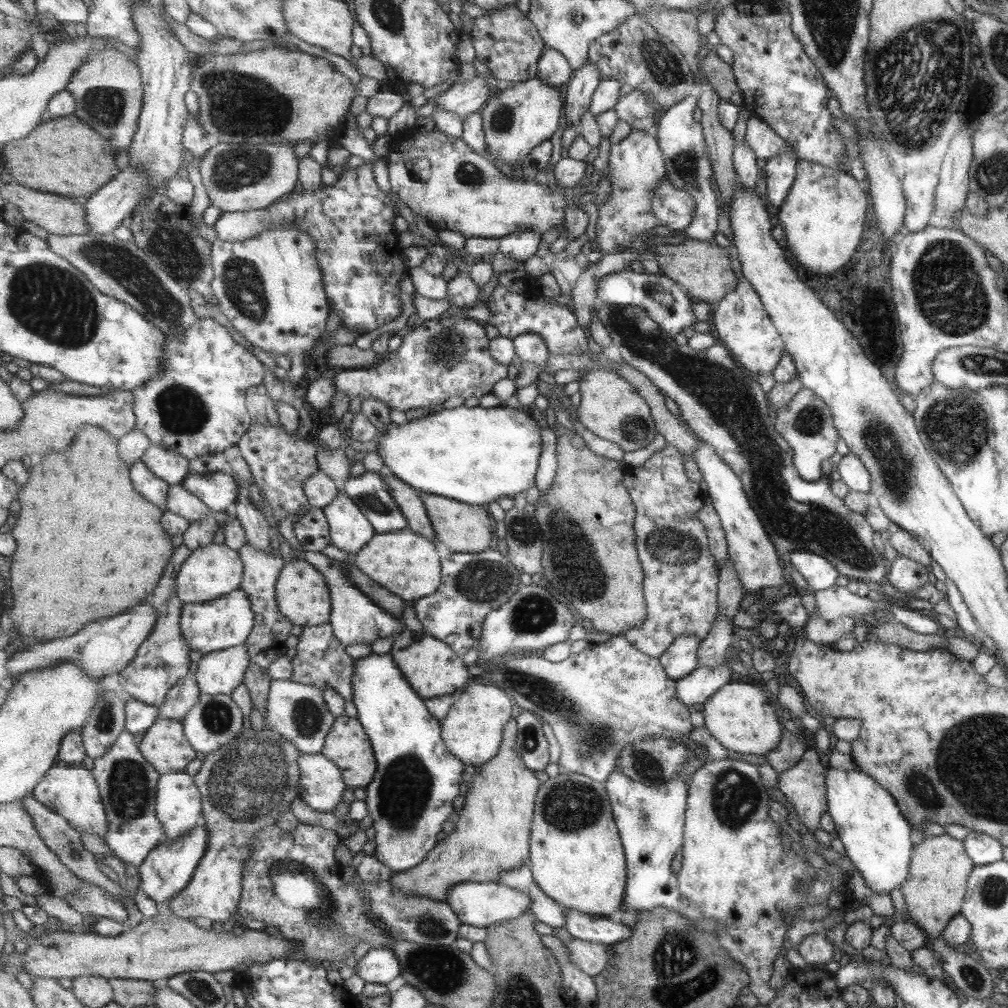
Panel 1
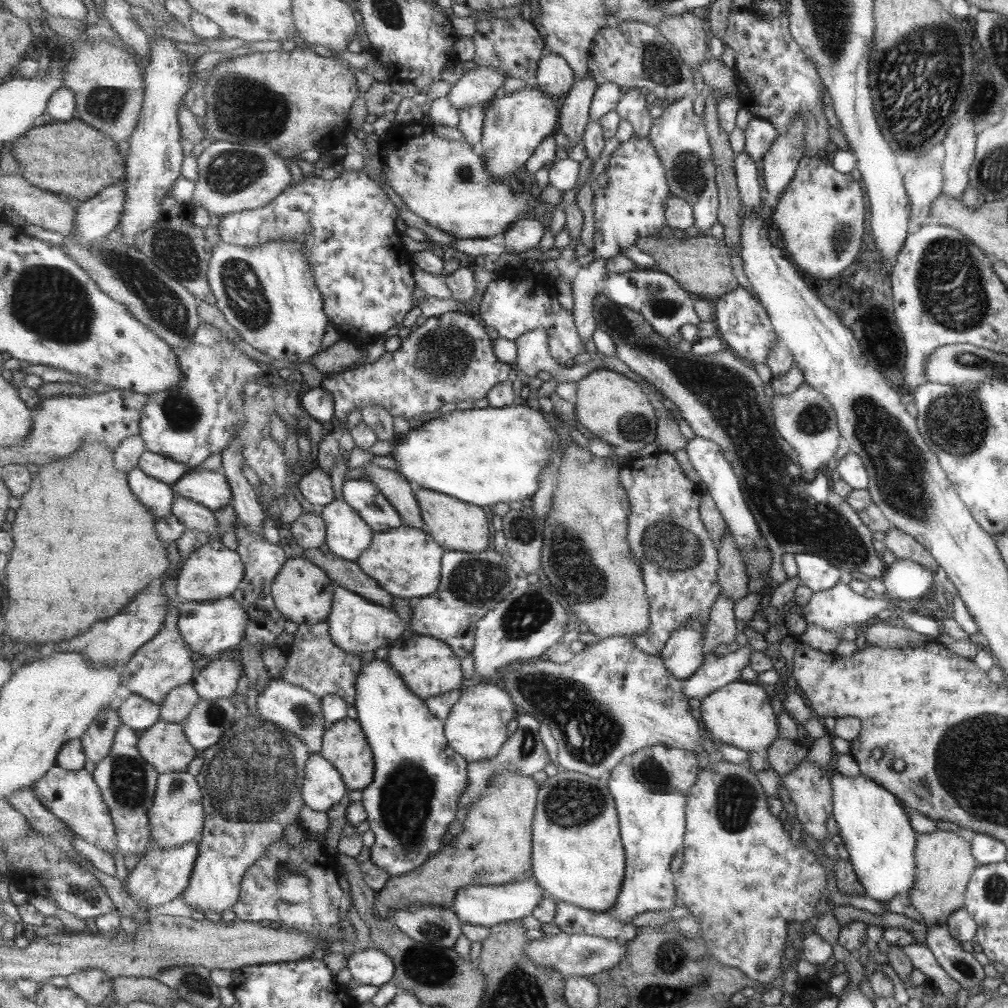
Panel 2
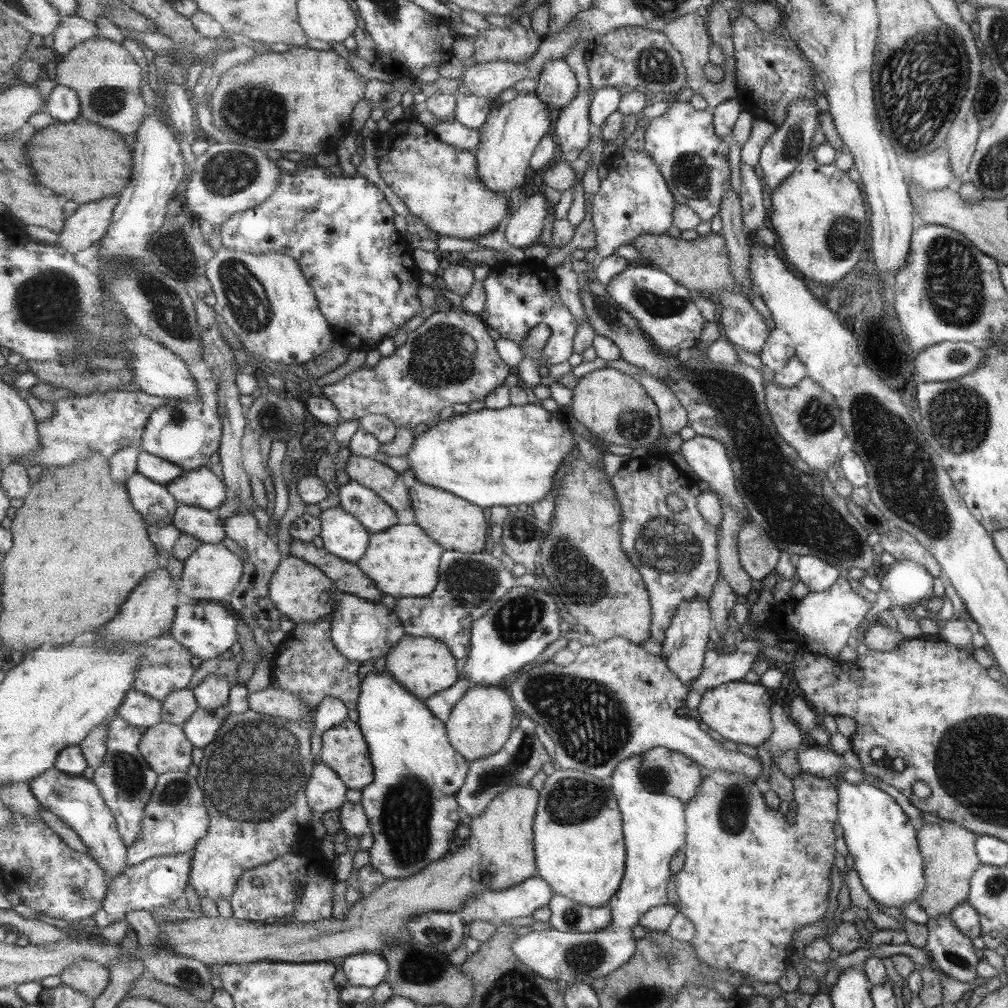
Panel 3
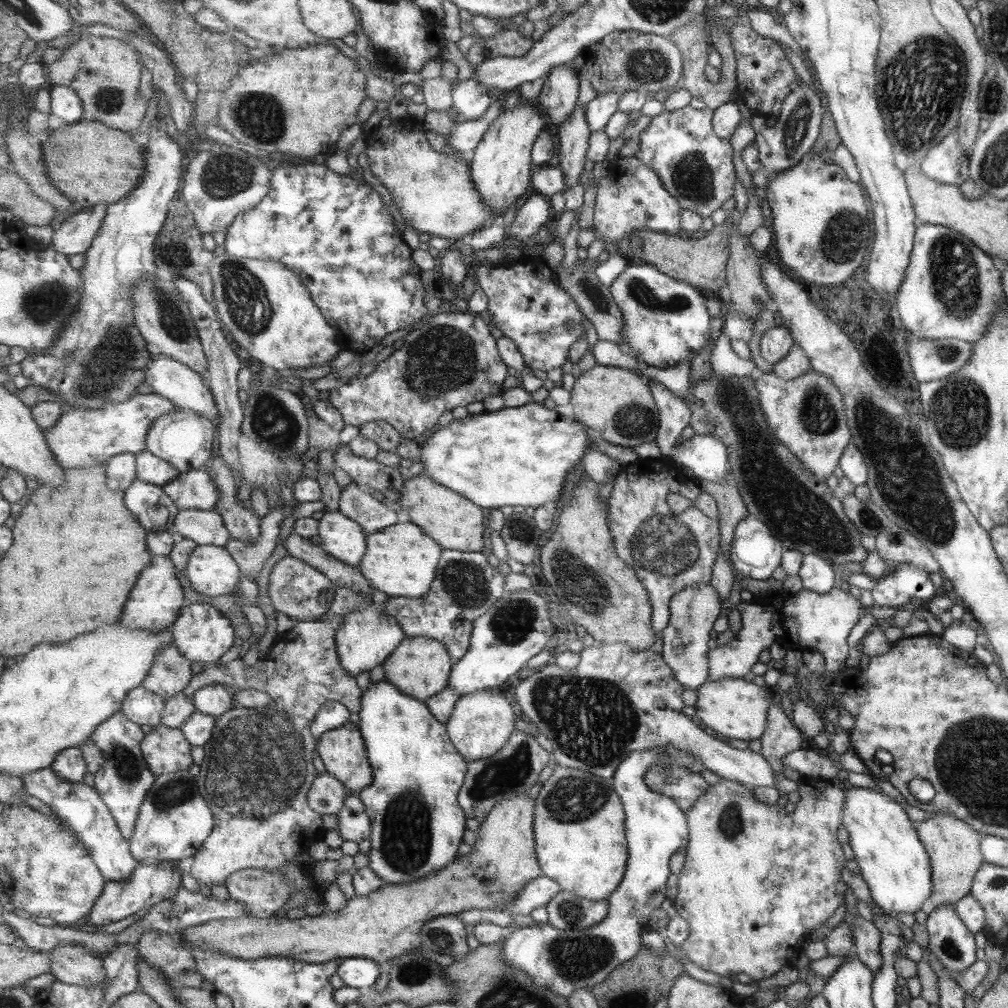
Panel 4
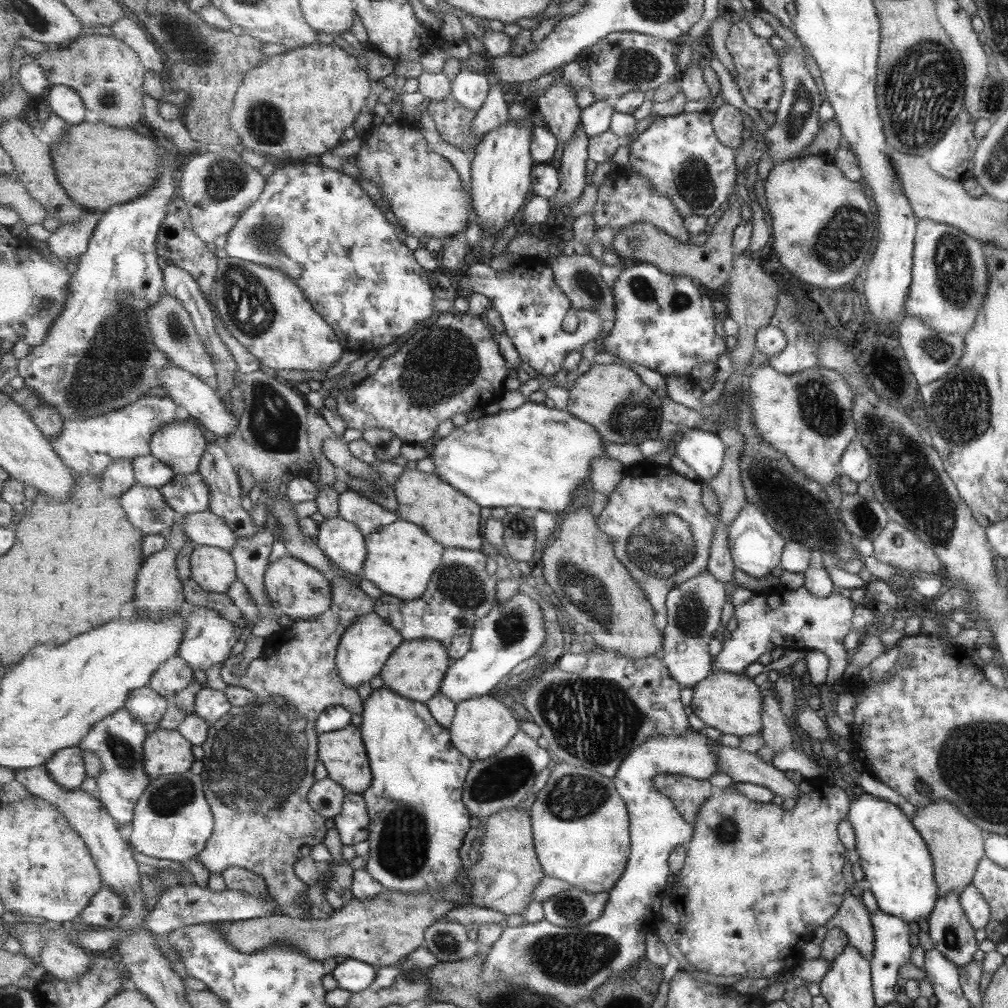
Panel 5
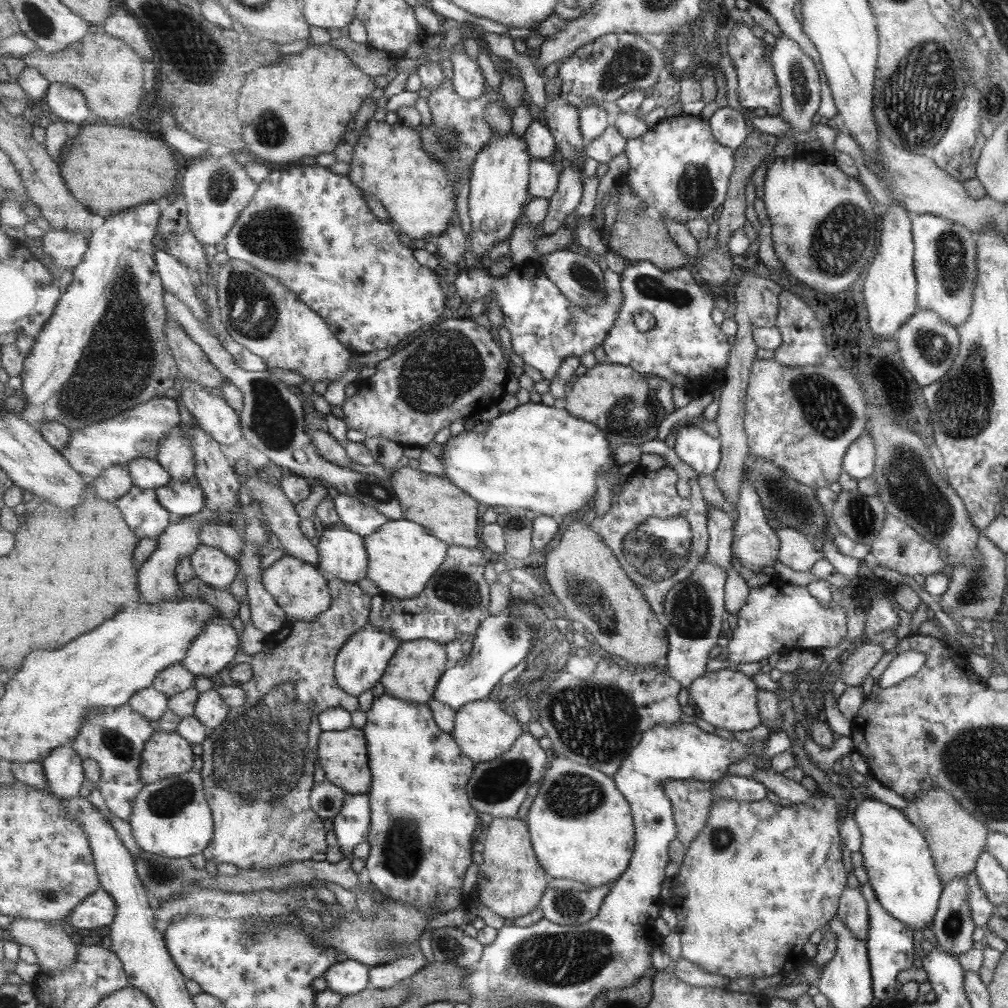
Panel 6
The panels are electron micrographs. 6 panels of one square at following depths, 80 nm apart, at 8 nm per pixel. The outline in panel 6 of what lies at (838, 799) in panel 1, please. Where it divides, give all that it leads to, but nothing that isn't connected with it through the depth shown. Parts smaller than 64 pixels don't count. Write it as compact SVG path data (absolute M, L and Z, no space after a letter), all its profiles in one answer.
M869 797L853 812L861 834L862 868L876 899L884 909L911 930L930 929L944 885L940 881L927 839L902 811Z

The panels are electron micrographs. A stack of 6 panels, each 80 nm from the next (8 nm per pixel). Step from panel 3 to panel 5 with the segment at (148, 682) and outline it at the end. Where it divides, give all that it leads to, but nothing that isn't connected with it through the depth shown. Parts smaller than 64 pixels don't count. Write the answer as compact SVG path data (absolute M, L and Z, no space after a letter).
M177 655L160 667L160 670L152 676L152 682L148 686L160 692L165 698L173 700L176 694L189 688L194 681L193 668Z

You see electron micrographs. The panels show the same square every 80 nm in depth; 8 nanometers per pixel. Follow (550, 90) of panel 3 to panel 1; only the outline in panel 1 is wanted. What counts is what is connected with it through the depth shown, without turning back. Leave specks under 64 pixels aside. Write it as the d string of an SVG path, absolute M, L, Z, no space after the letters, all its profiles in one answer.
M547 48L538 64L538 78L553 88L565 89L572 79L574 70L561 52Z

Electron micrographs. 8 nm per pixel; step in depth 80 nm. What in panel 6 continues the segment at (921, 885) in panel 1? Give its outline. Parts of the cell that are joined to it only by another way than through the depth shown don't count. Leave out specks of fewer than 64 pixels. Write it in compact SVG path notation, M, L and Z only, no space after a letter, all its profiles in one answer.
M929 788L929 792L919 793L917 800L907 801L902 812L927 839L943 885L953 879L965 878L976 867L976 861L987 846L989 831L968 810L961 808L951 793Z

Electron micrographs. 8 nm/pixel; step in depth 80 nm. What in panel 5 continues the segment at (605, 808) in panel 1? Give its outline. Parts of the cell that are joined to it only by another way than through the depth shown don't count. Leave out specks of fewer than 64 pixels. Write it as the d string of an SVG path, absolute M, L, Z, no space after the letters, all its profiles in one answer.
M556 764L545 788L531 807L536 852L546 876L555 877L590 893L612 890L628 868L631 857L631 817L617 791L615 780L593 769L574 764Z

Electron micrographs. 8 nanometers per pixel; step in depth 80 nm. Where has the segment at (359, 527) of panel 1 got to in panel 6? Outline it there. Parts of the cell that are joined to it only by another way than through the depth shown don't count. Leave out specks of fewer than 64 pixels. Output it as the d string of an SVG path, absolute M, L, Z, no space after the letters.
M343 522L335 526L325 528L318 542L318 551L320 552L319 566L326 572L344 580L345 582L359 582L368 577L369 555L364 541L364 537L356 532L351 532Z

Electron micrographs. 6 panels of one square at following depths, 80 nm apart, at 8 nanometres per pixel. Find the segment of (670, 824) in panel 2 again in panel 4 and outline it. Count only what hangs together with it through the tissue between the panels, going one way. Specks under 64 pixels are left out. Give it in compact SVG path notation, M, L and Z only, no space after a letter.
M671 744L653 746L653 748L647 750L635 750L631 756L628 756L620 764L613 782L616 785L616 792L619 793L627 816L628 871L621 881L620 887L609 897L610 909L603 922L593 926L593 928L581 931L573 929L560 930L550 923L536 923L534 926L522 929L512 928L512 934L507 937L502 948L502 960L510 964L512 968L520 968L523 972L528 973L528 977L535 984L538 984L541 988L548 987L551 992L556 992L556 994L564 996L568 1000L580 988L592 990L607 979L617 967L621 967L640 954L644 946L644 938L641 935L645 930L652 930L649 927L649 920L651 920L655 909L662 908L662 904L667 900L667 892L664 888L667 888L667 880L671 876L669 862L671 862L673 854L677 854L679 848L687 848L690 843L689 822L685 811L681 810L673 798L656 794L647 785L645 774L657 762L683 767L691 773L699 773L702 769L706 769L700 761L686 750L676 748Z

